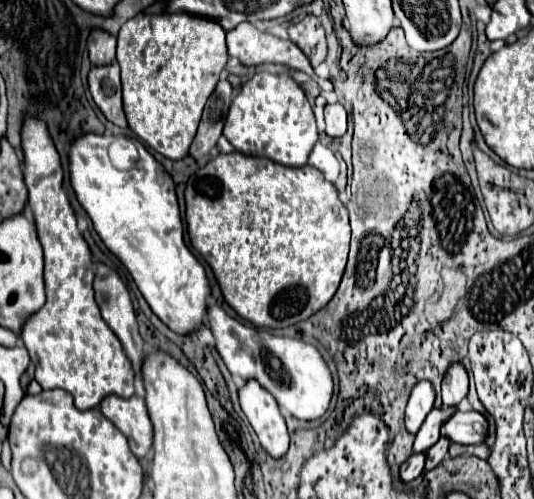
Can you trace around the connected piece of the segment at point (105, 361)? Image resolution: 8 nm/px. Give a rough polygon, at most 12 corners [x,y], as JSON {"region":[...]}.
{"region":[[22,120],[46,304],[22,330],[44,390],[134,396],[44,120]]}

